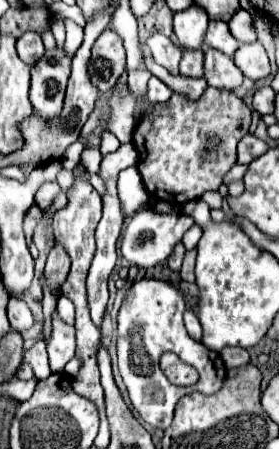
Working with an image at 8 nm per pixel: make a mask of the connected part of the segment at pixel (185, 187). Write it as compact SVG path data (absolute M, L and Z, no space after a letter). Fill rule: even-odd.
M208 87L202 93L202 99L198 99L198 101L188 99L186 95L174 93L170 97L170 101L166 101L162 105L154 105L140 119L140 123L136 127L138 131L134 135L134 147L138 149L138 155L140 155L138 171L142 175L146 191L152 197L174 201L178 205L198 199L206 191L218 191L224 175L236 163L236 145L248 133L250 123L252 123L252 111L248 109L248 105L234 91L226 91L226 89Z

